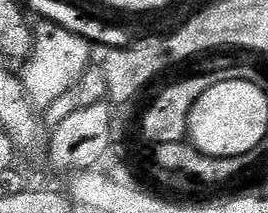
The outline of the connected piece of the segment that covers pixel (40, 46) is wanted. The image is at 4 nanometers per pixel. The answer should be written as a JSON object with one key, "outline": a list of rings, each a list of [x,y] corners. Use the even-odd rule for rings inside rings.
{"outline":[[[42,19],[33,26],[32,50],[25,58],[18,76],[33,106],[49,107],[60,96],[71,92],[81,75],[90,67],[91,44],[51,21]]]}

